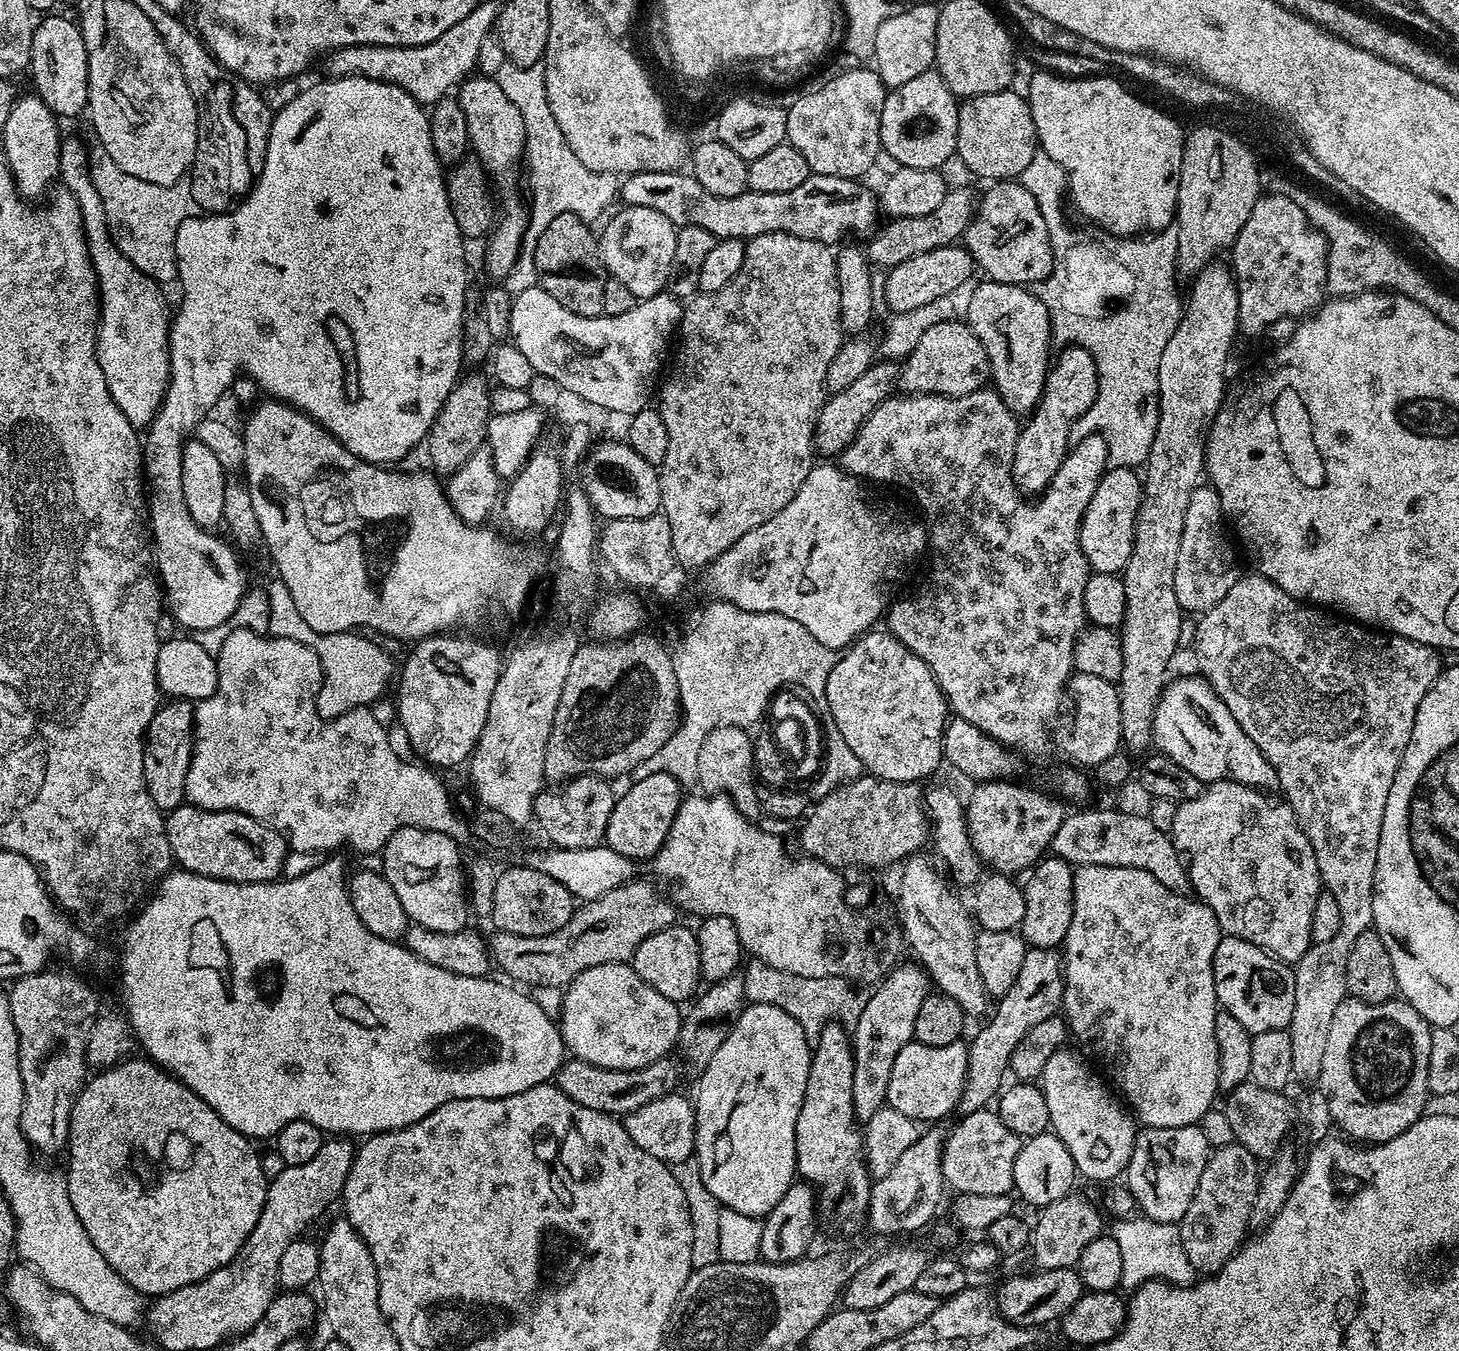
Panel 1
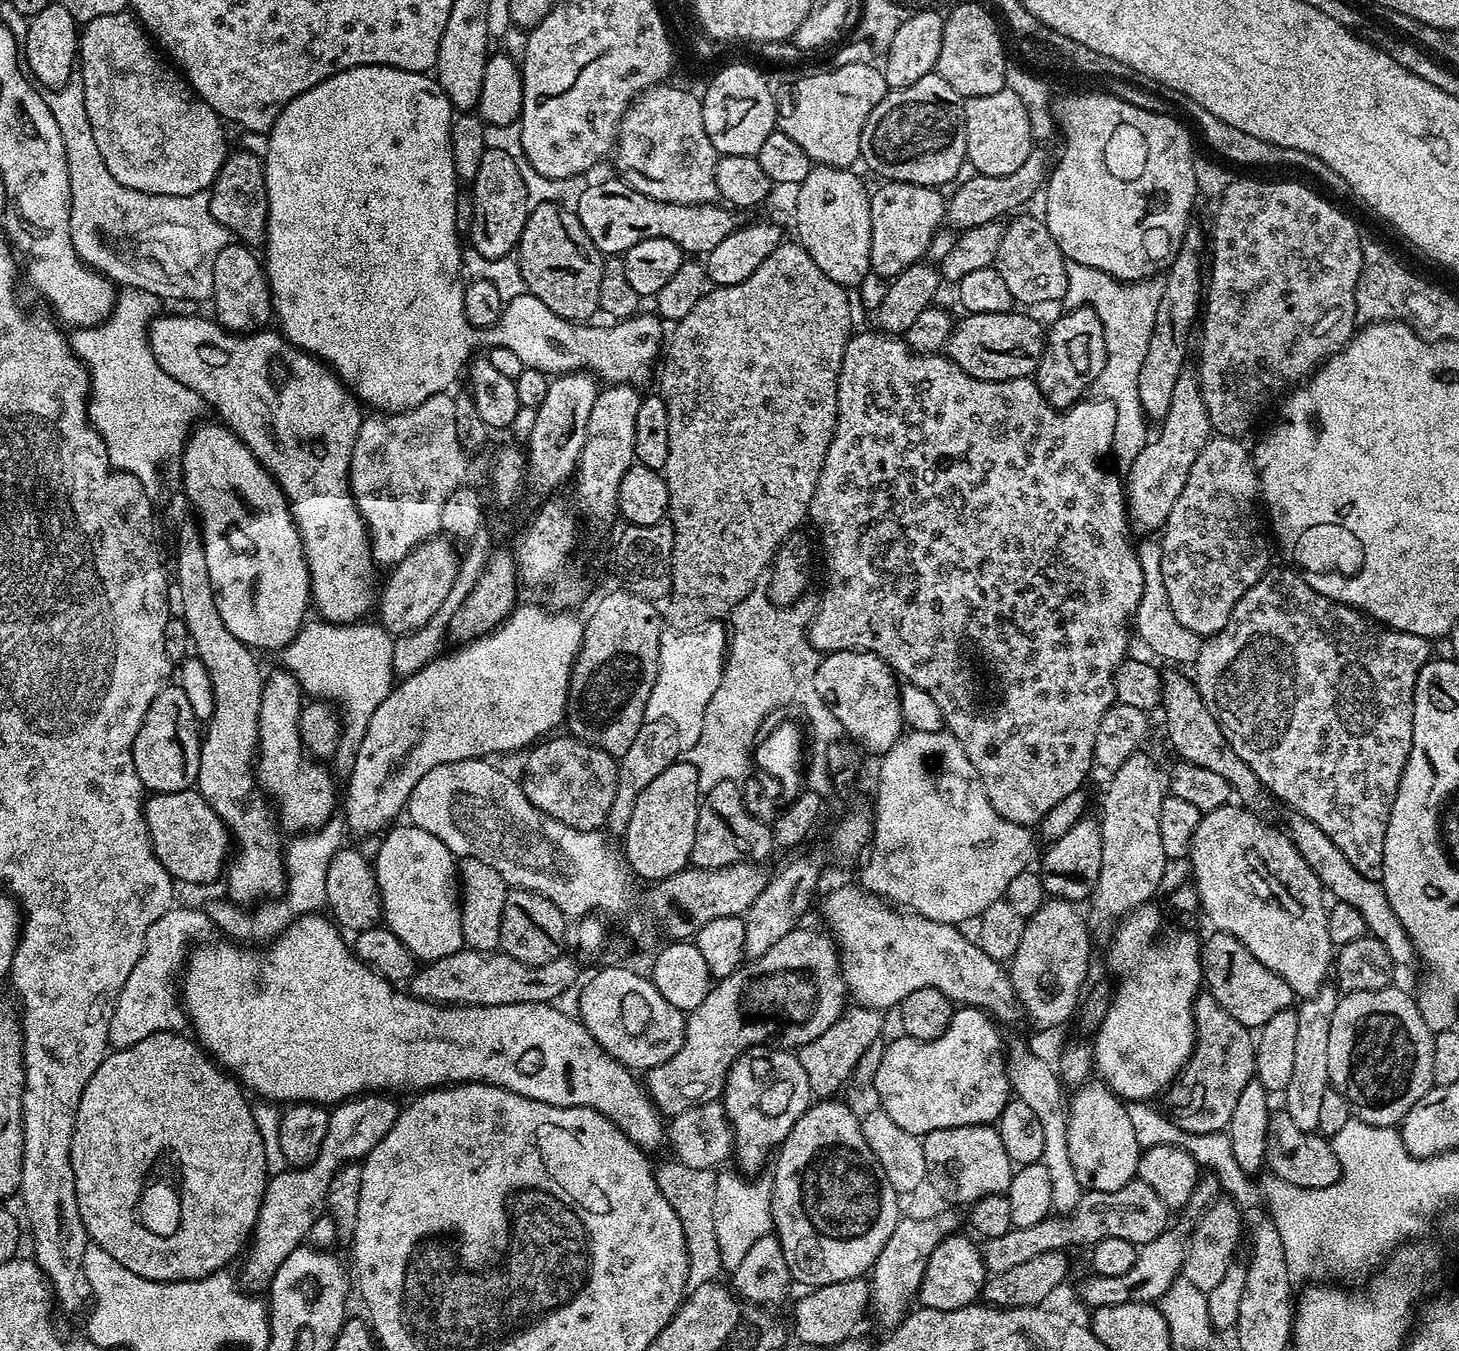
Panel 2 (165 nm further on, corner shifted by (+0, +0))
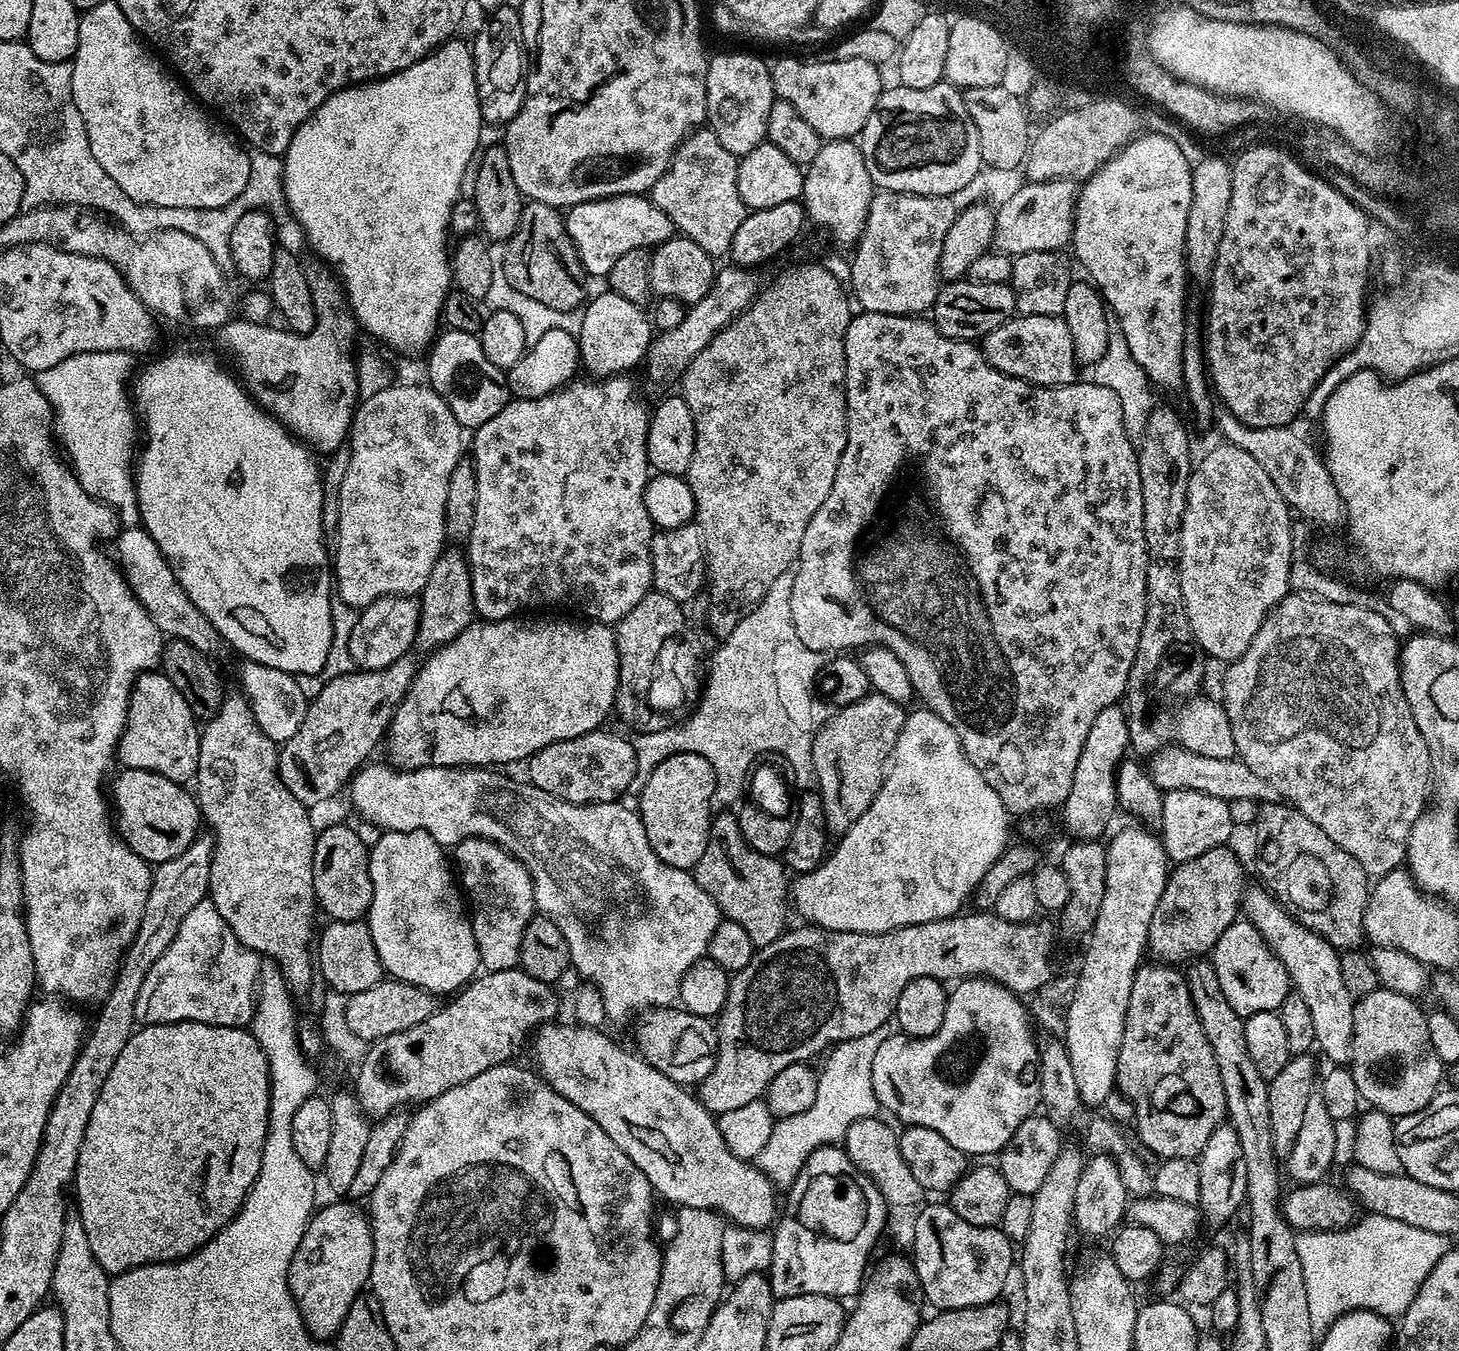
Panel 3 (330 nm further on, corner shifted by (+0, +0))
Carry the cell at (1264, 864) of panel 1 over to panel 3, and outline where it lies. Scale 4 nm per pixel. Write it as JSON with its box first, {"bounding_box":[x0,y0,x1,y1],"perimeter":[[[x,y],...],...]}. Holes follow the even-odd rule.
{"bounding_box":[1242,886,1354,1066],"perimeter":[[[1263,886],[1249,887],[1242,899],[1242,912],[1248,921],[1260,931],[1262,938],[1274,950],[1274,954],[1286,966],[1291,987],[1306,1002],[1314,1021],[1316,1048],[1333,1065],[1344,1066],[1352,1059],[1352,1035],[1354,1034],[1354,997],[1342,986],[1340,952],[1326,938],[1314,930],[1302,926],[1284,909]]]}

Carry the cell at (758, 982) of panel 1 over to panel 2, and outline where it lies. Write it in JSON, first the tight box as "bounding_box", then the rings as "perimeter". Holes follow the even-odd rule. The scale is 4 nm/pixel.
{"bounding_box":[797,1008,885,1093],"perimeter":[[[858,1008],[855,1011],[855,1013],[852,1011],[845,1013],[838,1023],[826,1030],[822,1037],[797,1049],[797,1056],[802,1063],[802,1068],[806,1070],[806,1078],[813,1093],[835,1093],[832,1091],[855,1075],[856,1067],[869,1046],[879,1041],[879,1035],[884,1028],[885,1013],[881,1009]]]}

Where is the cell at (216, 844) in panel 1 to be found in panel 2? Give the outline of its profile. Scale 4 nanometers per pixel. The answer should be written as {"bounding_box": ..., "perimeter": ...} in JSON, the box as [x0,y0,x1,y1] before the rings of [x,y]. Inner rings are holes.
{"bounding_box":[144,788,230,886],"perimeter":[[[187,788],[177,792],[153,792],[145,799],[144,817],[154,854],[172,877],[212,886],[219,876],[221,879],[225,875],[230,860],[230,833],[199,790]]]}

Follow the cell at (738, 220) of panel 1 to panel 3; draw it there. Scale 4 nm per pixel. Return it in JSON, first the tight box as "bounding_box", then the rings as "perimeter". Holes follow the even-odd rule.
{"bounding_box":[563,195,674,277],"perimeter":[[[647,195],[607,196],[576,204],[563,213],[564,225],[578,250],[585,273],[589,277],[607,277],[610,266],[627,254],[639,248],[653,249],[657,244],[671,240],[674,229],[670,218],[658,210],[658,206]]]}

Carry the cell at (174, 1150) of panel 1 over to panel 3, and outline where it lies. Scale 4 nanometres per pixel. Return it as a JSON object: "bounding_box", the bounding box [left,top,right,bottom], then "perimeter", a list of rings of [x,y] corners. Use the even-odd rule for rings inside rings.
{"bounding_box":[74,1020,271,1274],"perimeter":[[[193,1020],[137,1027],[130,1042],[126,1042],[122,1054],[118,1054],[118,1062],[114,1062],[114,1070],[110,1070],[110,1078],[106,1078],[106,1086],[102,1086],[102,1094],[98,1094],[98,1102],[94,1102],[94,1114],[90,1114],[90,1122],[86,1126],[86,1138],[78,1154],[74,1177],[76,1204],[80,1207],[78,1215],[86,1230],[86,1238],[90,1238],[90,1250],[94,1250],[94,1258],[98,1258],[105,1272],[119,1274],[143,1264],[183,1260],[198,1251],[205,1242],[213,1240],[232,1221],[243,1208],[248,1191],[252,1189],[260,1173],[268,1134],[271,1088],[266,1054],[247,1027],[231,1028]]]}

